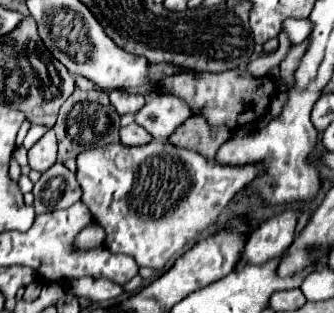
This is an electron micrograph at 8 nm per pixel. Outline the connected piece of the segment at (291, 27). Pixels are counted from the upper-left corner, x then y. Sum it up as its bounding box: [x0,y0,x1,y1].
[281,20,311,44]

